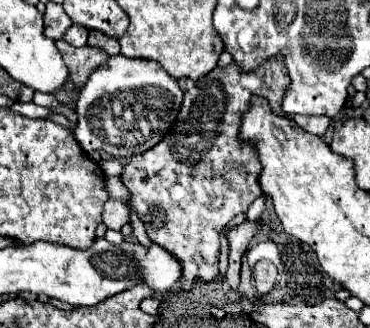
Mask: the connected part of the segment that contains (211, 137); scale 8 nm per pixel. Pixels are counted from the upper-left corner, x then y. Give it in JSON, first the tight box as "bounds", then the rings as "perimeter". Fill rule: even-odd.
{"bounds":[121,55,289,289],"perimeter":[[[275,55],[275,57],[271,57],[269,61],[261,63],[257,69],[253,69],[253,73],[241,73],[241,69],[237,69],[237,65],[231,63],[231,65],[227,65],[225,69],[223,69],[223,67],[215,67],[211,73],[207,73],[205,77],[201,77],[201,79],[197,79],[197,81],[193,81],[193,79],[185,79],[185,77],[183,77],[183,79],[179,79],[179,85],[181,85],[185,97],[183,97],[183,105],[181,105],[179,115],[177,115],[177,125],[175,125],[175,127],[173,127],[173,129],[171,129],[171,131],[169,131],[169,133],[167,133],[167,135],[165,135],[165,137],[163,137],[153,149],[145,151],[145,153],[141,153],[141,155],[135,155],[135,157],[125,165],[125,169],[123,169],[125,175],[121,173],[121,179],[123,179],[125,187],[127,187],[129,193],[131,193],[133,207],[135,207],[139,219],[145,223],[145,229],[147,229],[149,239],[155,241],[155,243],[159,243],[161,247],[165,247],[169,253],[173,253],[173,255],[183,263],[183,277],[181,277],[179,283],[181,283],[183,289],[189,289],[195,277],[205,279],[205,281],[211,281],[211,279],[215,279],[215,277],[219,275],[217,263],[219,263],[219,251],[221,251],[221,247],[219,247],[219,235],[221,235],[221,229],[223,229],[223,227],[225,227],[235,215],[247,211],[249,205],[261,195],[261,185],[259,185],[261,163],[259,163],[259,155],[257,155],[257,145],[239,139],[241,117],[249,111],[249,105],[251,105],[251,97],[253,97],[253,95],[267,99],[269,105],[271,105],[271,109],[275,111],[275,115],[285,115],[285,117],[289,117],[289,115],[281,109],[281,101],[283,101],[283,97],[285,97],[285,89],[287,89],[287,85],[289,85],[289,73],[285,73],[285,59],[283,59],[281,55]]]}

